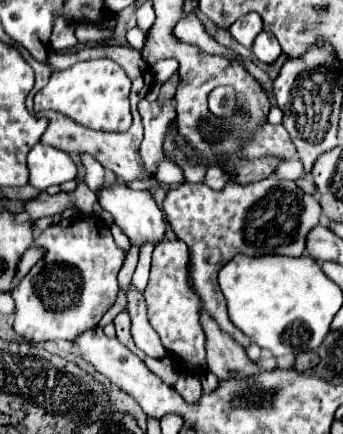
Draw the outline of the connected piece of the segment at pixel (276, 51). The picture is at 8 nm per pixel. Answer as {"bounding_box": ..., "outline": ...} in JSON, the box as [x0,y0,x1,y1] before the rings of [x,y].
{"bounding_box":[252,31,280,65],"outline":[[[262,31],[254,45],[252,45],[252,53],[256,55],[258,61],[266,63],[266,65],[272,65],[278,57],[280,57],[280,45],[278,45],[278,39],[272,35],[272,33],[266,33]]]}

